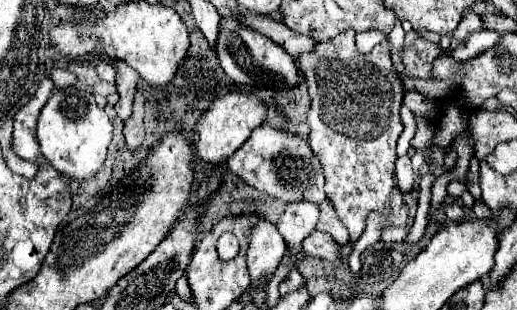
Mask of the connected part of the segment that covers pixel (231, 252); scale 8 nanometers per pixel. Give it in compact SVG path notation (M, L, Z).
M225 233L219 238L217 248L219 258L228 261L236 256L239 251L239 242L232 233Z

